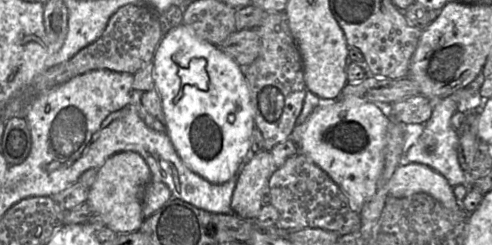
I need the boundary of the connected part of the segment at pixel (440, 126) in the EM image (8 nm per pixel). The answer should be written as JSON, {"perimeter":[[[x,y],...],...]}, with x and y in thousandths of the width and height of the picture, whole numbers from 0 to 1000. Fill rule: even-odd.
{"perimeter":[[[921,380],[890,412],[878,412],[880,457],[876,482],[864,502],[860,539],[848,580],[821,624],[827,665],[862,669],[900,714],[919,763],[943,755],[959,763],[953,706],[939,694],[931,657],[931,539],[917,514],[915,490],[929,453],[933,384]]]}

